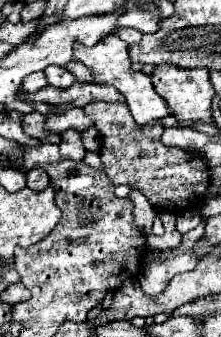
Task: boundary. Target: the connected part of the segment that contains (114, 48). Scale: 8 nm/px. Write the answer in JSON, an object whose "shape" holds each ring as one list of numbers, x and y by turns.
{"shape":[[111,34,109,38,101,40,93,48,77,44,75,46,75,58,89,68,89,72,93,74,93,82,95,84,113,86,117,92,121,92,125,96,125,104,129,106,129,110,131,110,131,114,133,114,137,124,147,124,151,120,161,120,165,116,171,116,171,112,167,108,167,102,155,92,155,88,151,84,151,76,147,76,143,72,133,72,131,70,131,60,127,44,117,34]]}

